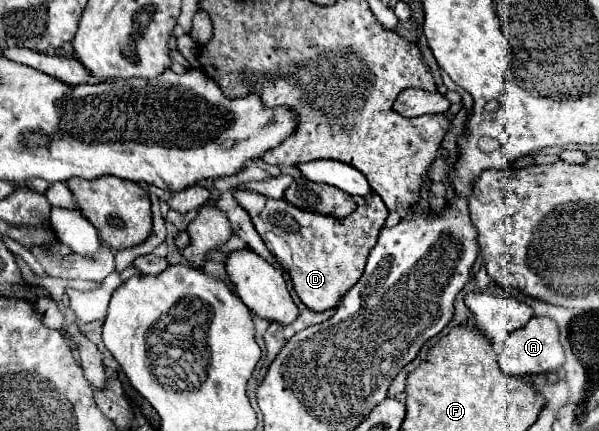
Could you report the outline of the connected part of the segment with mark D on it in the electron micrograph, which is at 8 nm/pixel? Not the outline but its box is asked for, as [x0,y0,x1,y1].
[231,188,387,312]

